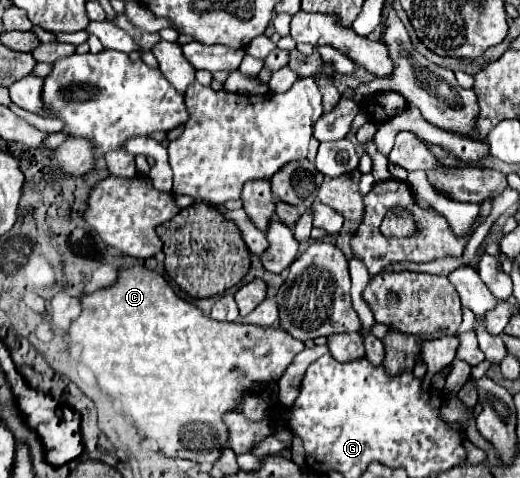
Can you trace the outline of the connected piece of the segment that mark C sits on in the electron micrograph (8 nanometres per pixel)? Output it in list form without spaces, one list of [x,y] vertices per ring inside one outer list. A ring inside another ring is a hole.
[[[133,266],[127,270],[119,270],[117,280],[101,290],[89,292],[85,296],[79,298],[81,300],[81,314],[79,318],[75,318],[67,330],[67,340],[69,344],[79,342],[81,344],[81,352],[79,352],[79,364],[85,364],[93,370],[97,384],[101,388],[101,392],[105,396],[109,396],[113,400],[113,404],[127,416],[133,420],[133,426],[143,432],[145,438],[153,440],[157,444],[157,448],[169,456],[169,458],[187,458],[187,460],[197,460],[197,462],[215,462],[219,458],[221,448],[227,446],[227,428],[221,420],[223,412],[239,406],[241,402],[241,392],[243,390],[253,390],[255,384],[261,382],[277,382],[281,378],[281,374],[285,372],[285,368],[291,364],[291,360],[305,348],[305,344],[293,336],[289,336],[287,332],[281,332],[281,328],[257,328],[253,324],[241,324],[241,322],[215,322],[211,318],[207,318],[197,306],[193,306],[191,302],[183,300],[179,294],[175,294],[175,290],[169,286],[169,282],[159,276],[157,272],[145,268],[145,266]]]

